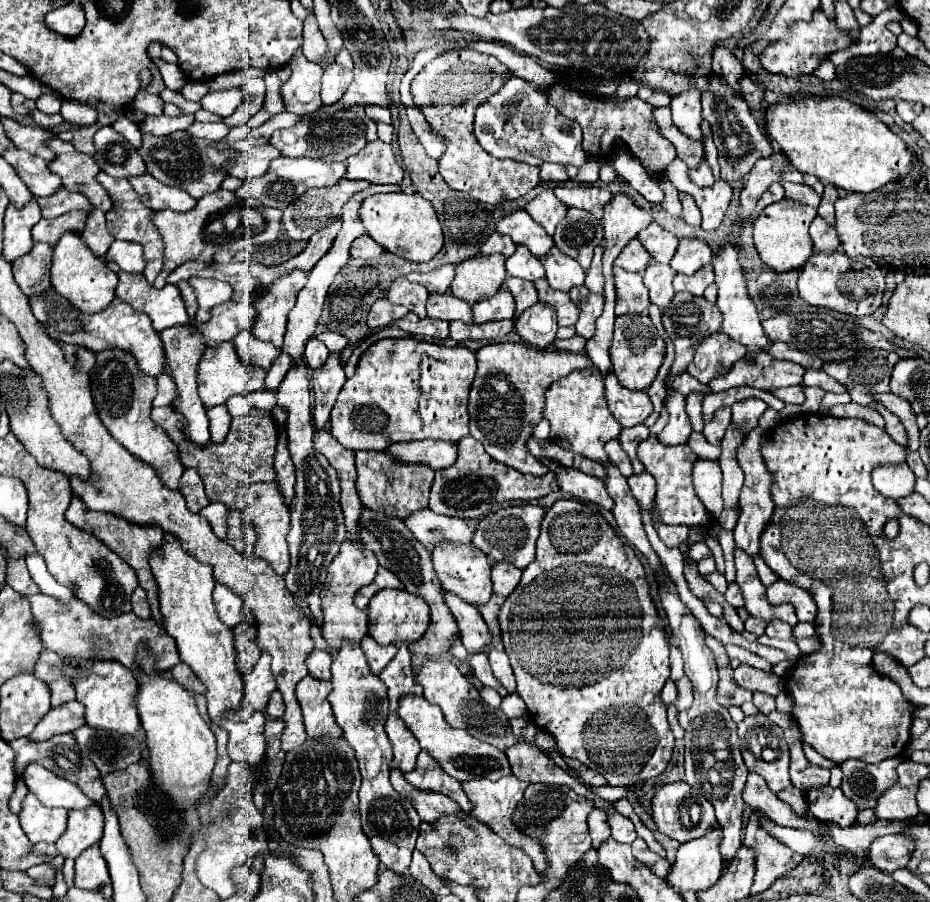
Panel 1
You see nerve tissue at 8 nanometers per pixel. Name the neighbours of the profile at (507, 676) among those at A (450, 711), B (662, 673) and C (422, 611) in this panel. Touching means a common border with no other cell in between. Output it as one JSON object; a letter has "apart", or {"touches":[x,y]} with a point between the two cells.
{"A":"apart","B":{"touches":[511,667]},"C":"apart"}

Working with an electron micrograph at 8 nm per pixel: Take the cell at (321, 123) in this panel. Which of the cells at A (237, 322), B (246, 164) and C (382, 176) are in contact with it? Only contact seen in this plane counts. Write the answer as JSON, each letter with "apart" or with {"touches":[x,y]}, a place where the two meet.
{"A":"apart","B":{"touches":[276,148]},"C":{"touches":[357,152]}}

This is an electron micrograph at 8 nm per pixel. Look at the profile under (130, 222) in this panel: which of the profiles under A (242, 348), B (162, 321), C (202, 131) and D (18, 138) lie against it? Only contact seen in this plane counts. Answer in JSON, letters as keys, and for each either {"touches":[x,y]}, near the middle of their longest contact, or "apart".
{"A":"apart","B":{"touches":[145,279]},"C":"apart","D":"apart"}

